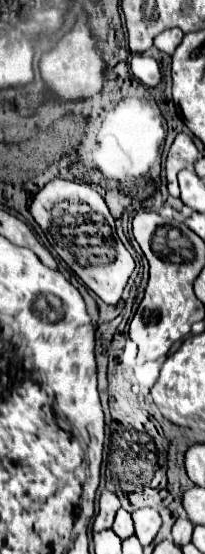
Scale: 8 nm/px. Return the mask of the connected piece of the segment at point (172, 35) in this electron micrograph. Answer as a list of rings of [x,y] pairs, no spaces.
[[[167,29],[167,31],[159,33],[153,39],[153,47],[157,47],[159,51],[163,51],[167,55],[173,55],[177,45],[181,43],[181,39],[183,39],[183,31],[181,29]]]

